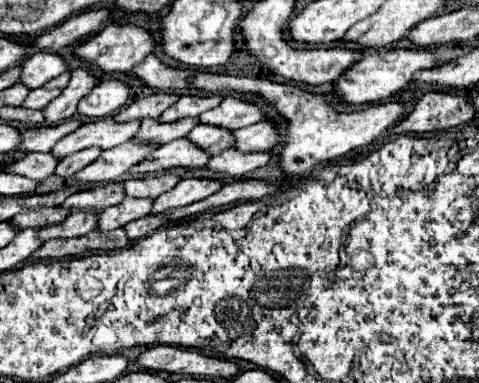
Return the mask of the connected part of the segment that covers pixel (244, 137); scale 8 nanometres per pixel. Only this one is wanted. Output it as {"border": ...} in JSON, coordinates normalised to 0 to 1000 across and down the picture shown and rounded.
{"border":[[[547,313],[518,334],[493,339],[493,386],[505,397],[539,397],[568,392],[585,371],[580,329],[568,313]]]}

